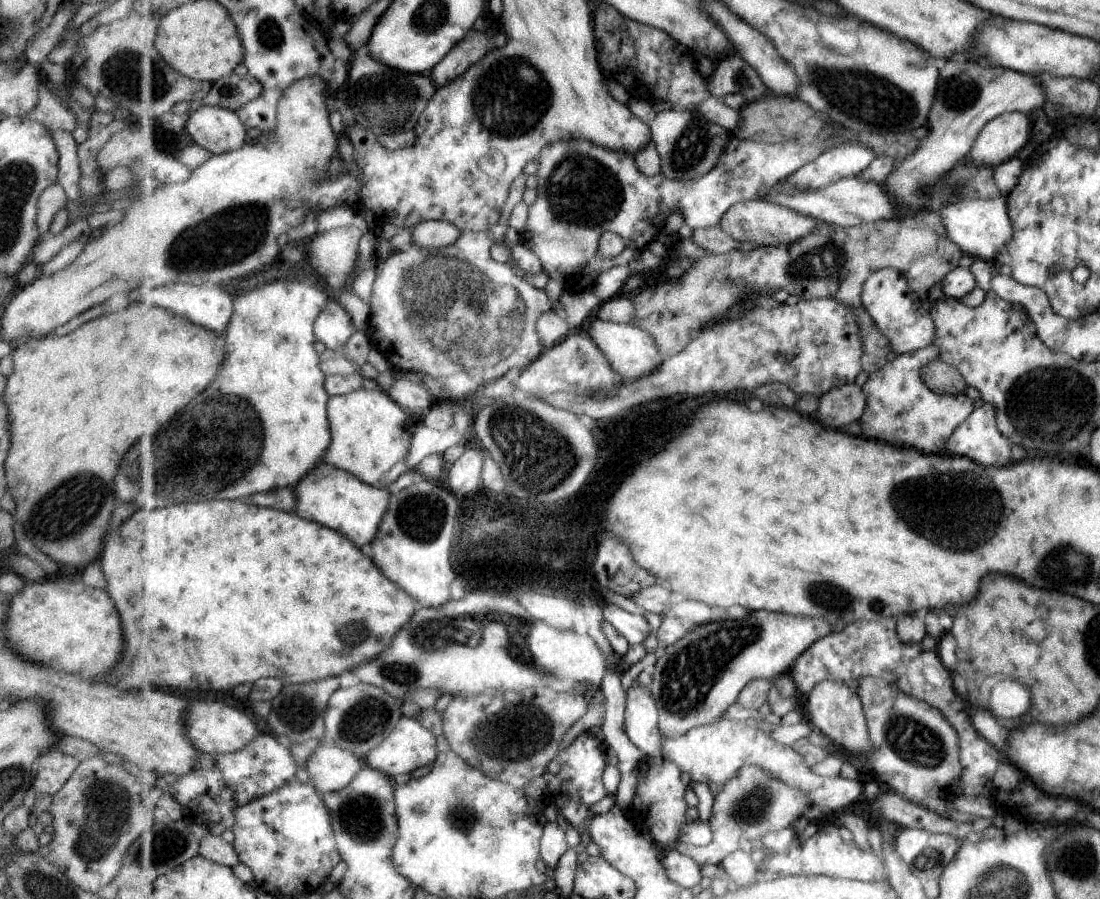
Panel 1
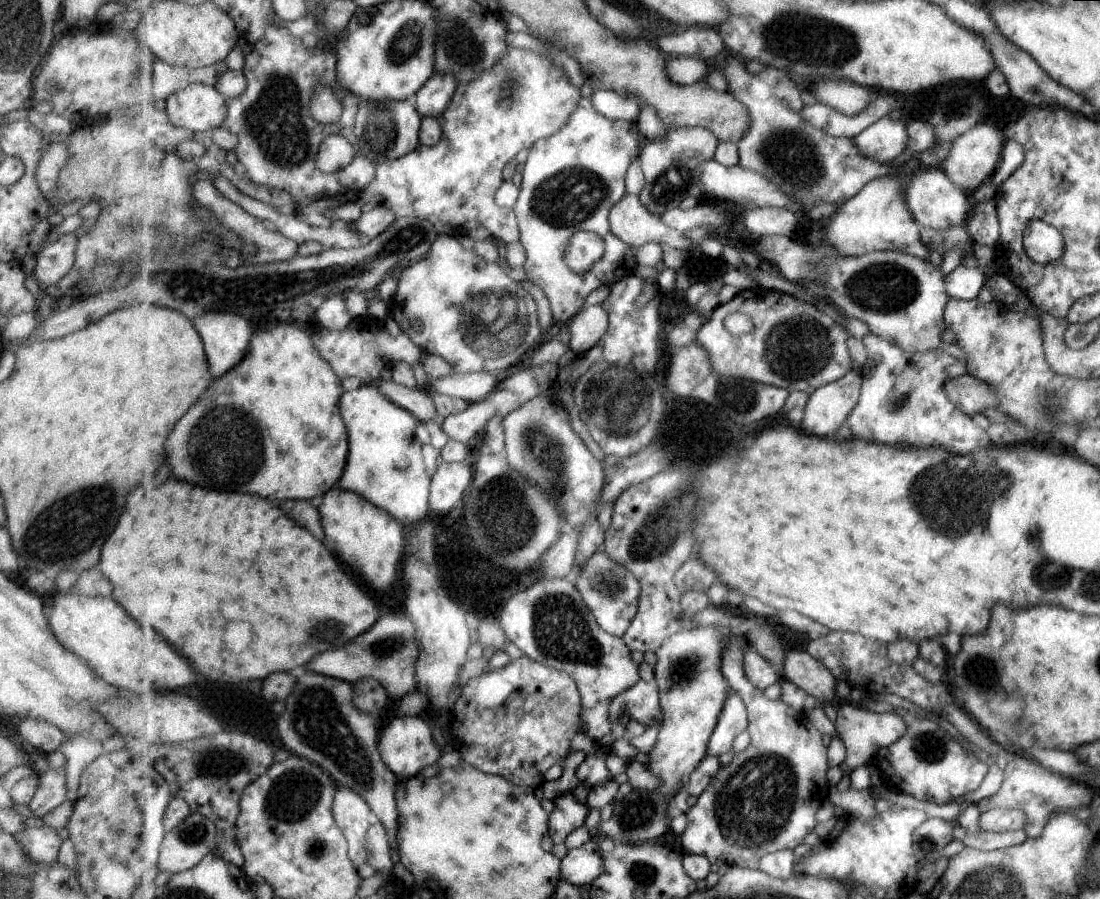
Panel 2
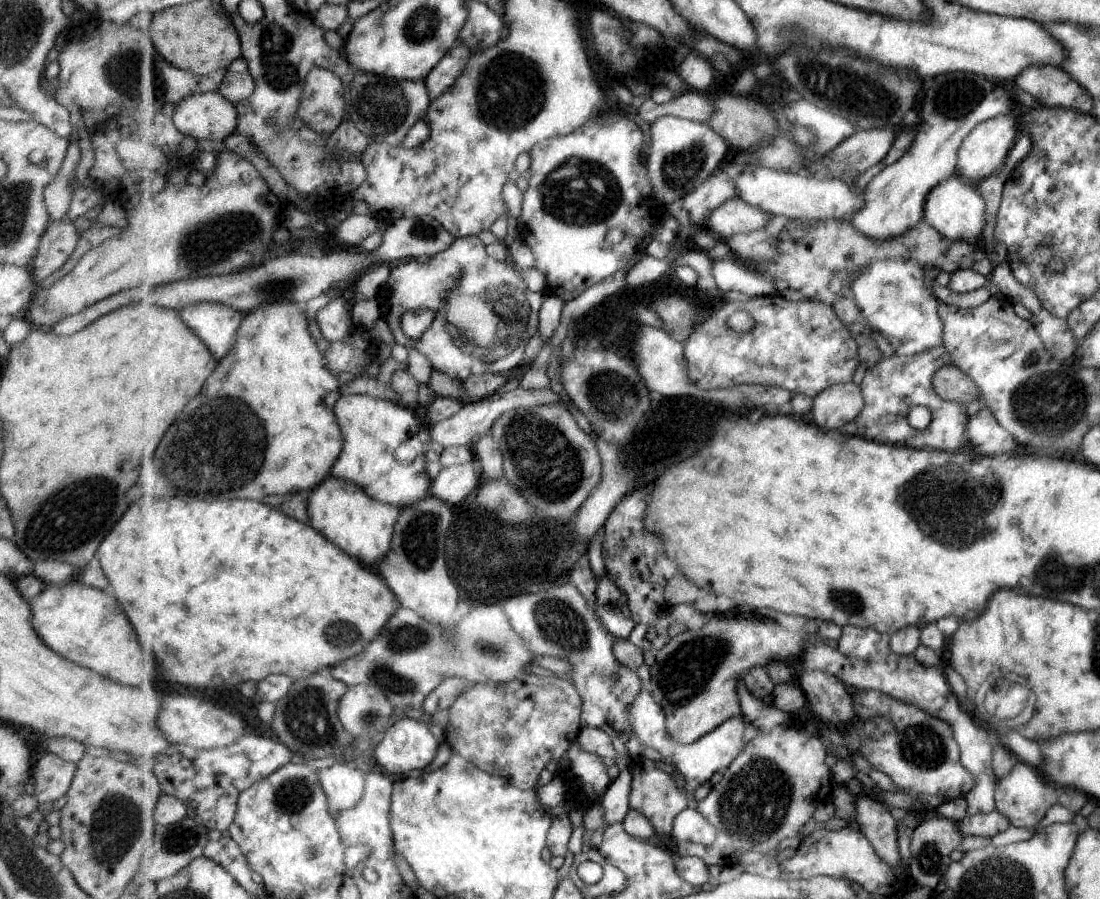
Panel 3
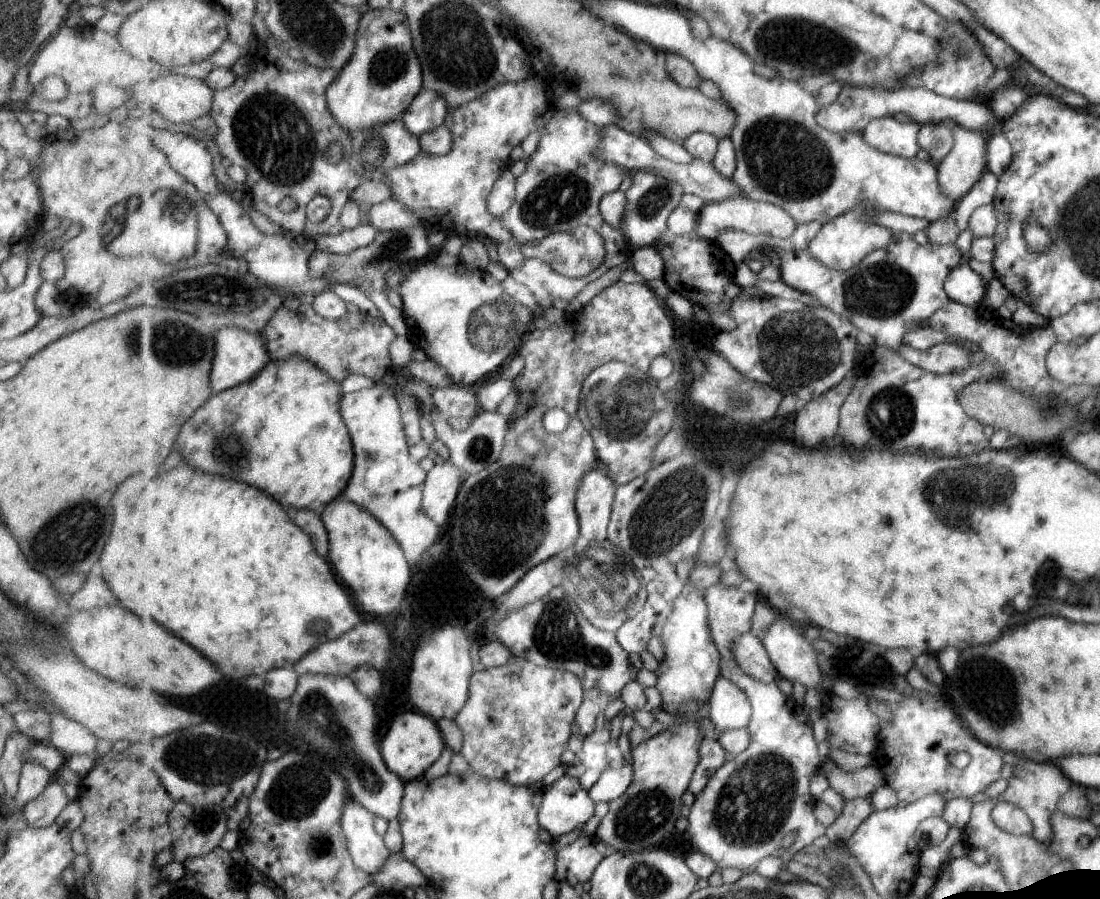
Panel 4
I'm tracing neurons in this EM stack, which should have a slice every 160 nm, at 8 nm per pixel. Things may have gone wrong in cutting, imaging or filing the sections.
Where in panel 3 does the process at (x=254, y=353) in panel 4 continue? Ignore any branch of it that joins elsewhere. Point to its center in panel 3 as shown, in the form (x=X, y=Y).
(x=216, y=324)

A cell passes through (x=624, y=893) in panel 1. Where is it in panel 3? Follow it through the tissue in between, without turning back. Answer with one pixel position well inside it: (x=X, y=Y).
(x=615, y=881)

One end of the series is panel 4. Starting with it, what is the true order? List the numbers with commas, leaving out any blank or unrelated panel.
4, 2, 3, 1

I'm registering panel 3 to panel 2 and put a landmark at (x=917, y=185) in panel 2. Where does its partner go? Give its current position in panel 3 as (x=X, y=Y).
(x=917, y=185)

